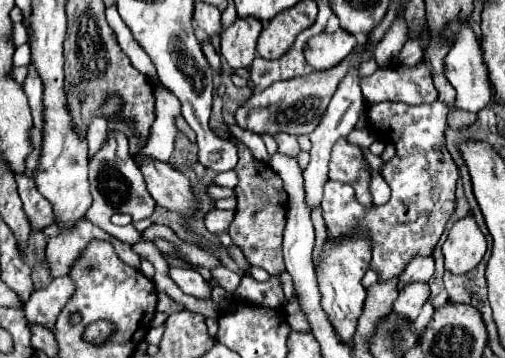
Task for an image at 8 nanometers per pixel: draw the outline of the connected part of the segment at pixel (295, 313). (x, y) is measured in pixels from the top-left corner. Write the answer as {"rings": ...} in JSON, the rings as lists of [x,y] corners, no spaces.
{"rings":[[[293,299],[293,301],[289,301],[289,303],[285,305],[285,313],[287,313],[289,321],[291,321],[291,329],[293,329],[293,331],[301,331],[301,333],[309,333],[309,331],[311,331],[311,325],[309,325],[309,321],[307,321],[307,315],[305,315],[305,311],[301,309],[301,305],[299,305],[297,299]]]}

